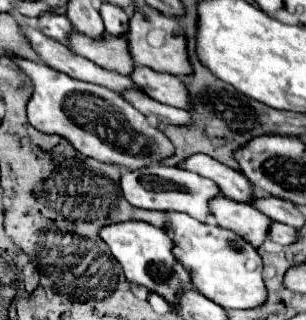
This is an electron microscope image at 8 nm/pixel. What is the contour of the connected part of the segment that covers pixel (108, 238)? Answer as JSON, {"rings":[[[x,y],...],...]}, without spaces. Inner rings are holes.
{"rings":[[[126,220],[108,224],[100,230],[100,238],[112,248],[112,256],[122,264],[126,280],[160,294],[170,304],[176,304],[176,292],[182,288],[192,288],[188,270],[176,262],[172,254],[172,238],[162,228],[156,228],[142,220]]]}

